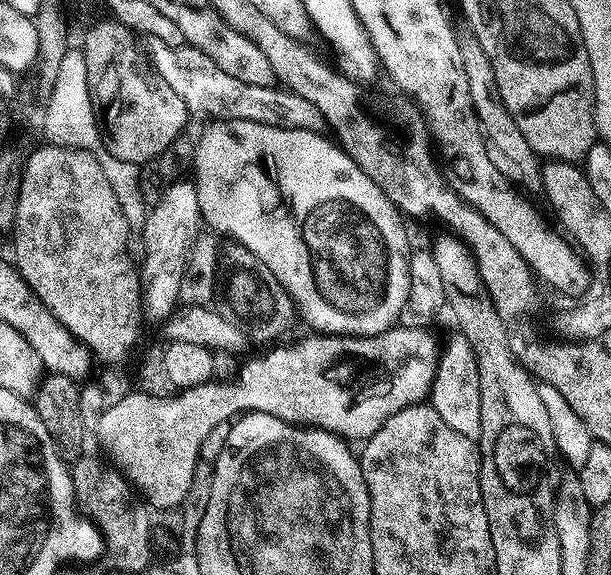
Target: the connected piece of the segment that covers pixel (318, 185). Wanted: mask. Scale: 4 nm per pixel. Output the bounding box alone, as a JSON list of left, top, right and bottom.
[193,119,409,337]

